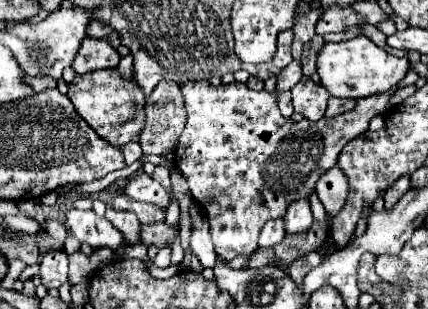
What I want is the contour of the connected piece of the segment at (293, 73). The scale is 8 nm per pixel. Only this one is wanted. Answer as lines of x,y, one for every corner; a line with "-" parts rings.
291,61
279,73
273,92
251,91
247,89
245,83
239,83
239,81
233,81
229,85
217,85
217,87
213,87
209,81
187,81
185,85
181,85
181,91
185,97
185,109
187,109
187,125
175,149
175,163
177,163
177,169
187,179
193,199
207,213
209,233
213,237
215,253
227,261
235,259
237,255
251,255
257,249
257,237
265,221
283,217
289,203
311,195
321,173
325,173
329,167
337,163
341,149
351,141
351,137
359,137
361,133
365,133
371,117
381,115
389,109
389,97
395,91
391,89
389,93
365,97
357,101
357,105
351,111
333,119
323,117
315,123
303,119
297,123
281,115
276,96
290,91
301,79
303,79
301,65
297,61

